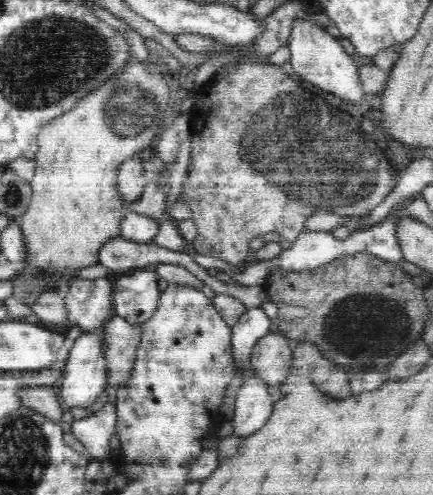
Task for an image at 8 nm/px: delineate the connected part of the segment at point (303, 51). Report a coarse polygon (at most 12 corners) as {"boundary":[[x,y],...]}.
{"boundary":[[296,19],[288,69],[346,103],[367,96],[358,67],[322,27]]}

